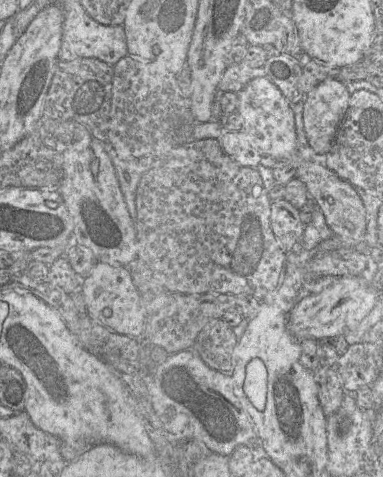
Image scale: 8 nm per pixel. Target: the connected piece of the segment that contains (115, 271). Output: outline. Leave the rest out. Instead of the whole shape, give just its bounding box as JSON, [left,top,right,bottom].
[80,262,146,337]

